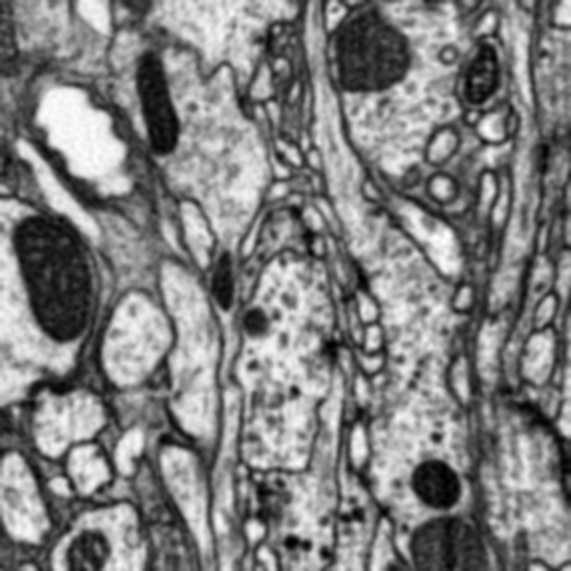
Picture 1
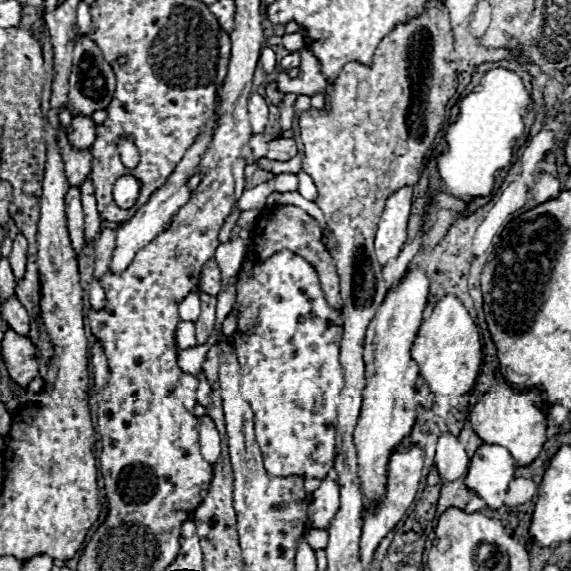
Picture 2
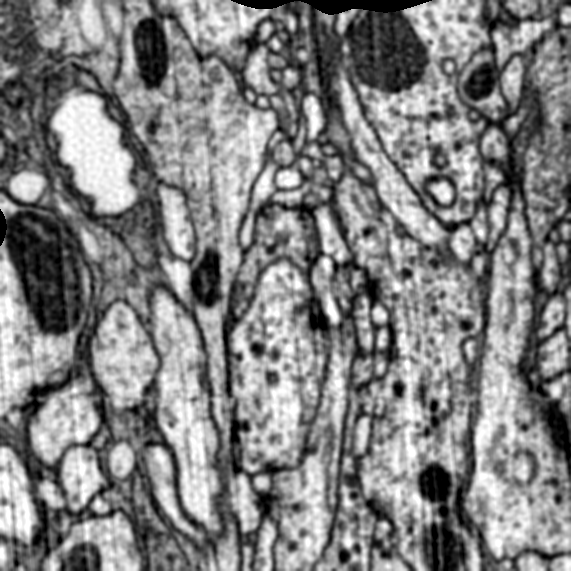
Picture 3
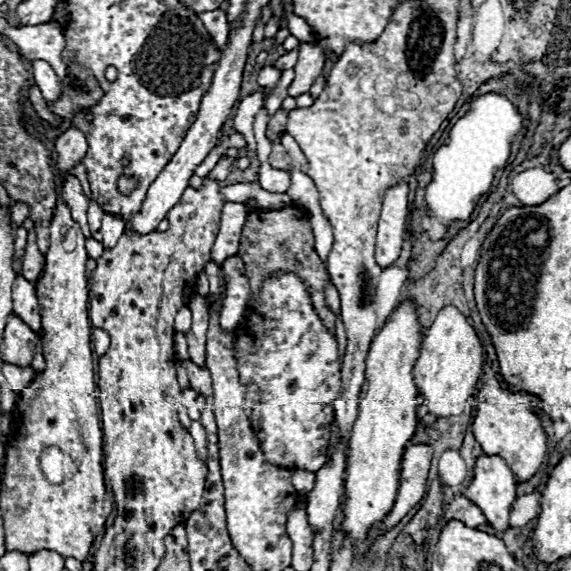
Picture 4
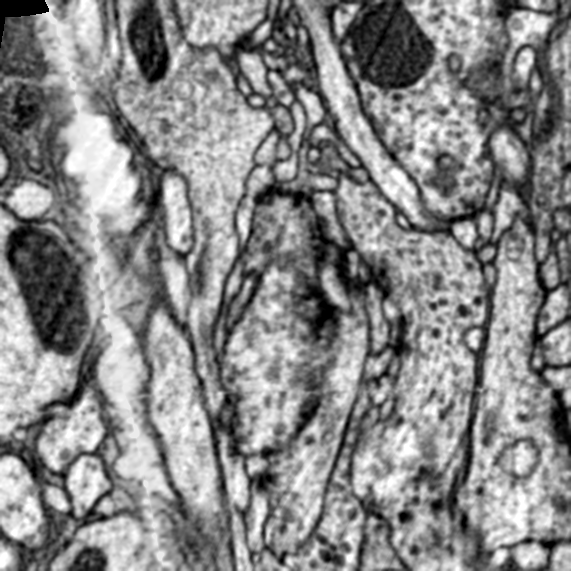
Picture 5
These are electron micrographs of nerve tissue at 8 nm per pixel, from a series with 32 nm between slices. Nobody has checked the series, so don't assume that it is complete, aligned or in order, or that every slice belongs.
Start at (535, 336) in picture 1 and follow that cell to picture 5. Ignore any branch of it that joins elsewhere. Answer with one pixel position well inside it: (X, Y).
(560, 346)

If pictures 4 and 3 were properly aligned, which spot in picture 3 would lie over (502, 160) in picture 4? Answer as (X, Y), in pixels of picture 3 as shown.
(62, 159)

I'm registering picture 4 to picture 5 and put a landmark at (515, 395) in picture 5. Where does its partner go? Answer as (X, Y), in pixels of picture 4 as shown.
(59, 398)

